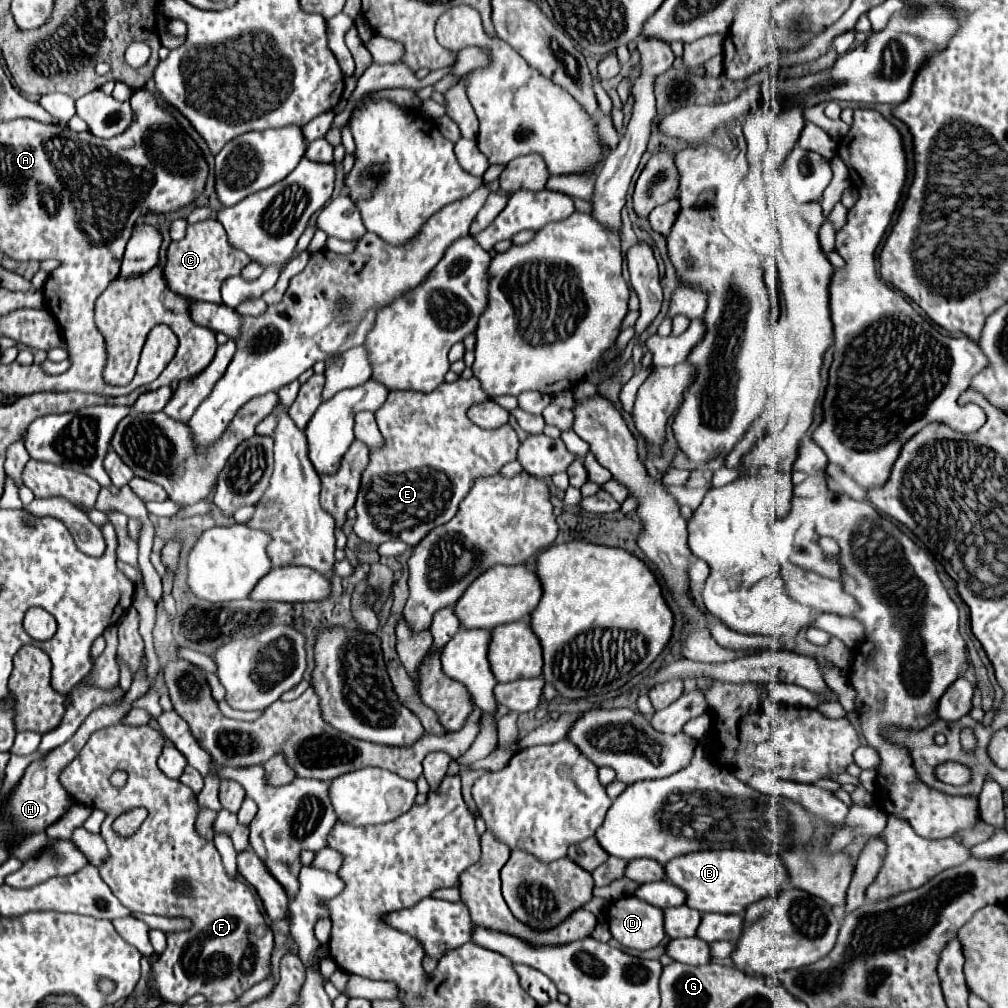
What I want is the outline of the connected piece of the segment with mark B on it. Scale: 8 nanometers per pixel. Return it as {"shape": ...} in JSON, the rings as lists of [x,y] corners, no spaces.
{"shape":[[[703,850],[673,858],[665,866],[667,878],[687,892],[687,906],[699,912],[743,914],[753,902],[775,896],[787,880],[787,868],[773,852]]]}

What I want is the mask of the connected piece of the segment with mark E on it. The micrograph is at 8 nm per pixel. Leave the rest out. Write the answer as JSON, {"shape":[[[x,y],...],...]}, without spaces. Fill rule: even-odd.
{"shape":[[[459,378],[454,382],[443,382],[433,392],[389,392],[385,404],[375,412],[379,430],[383,434],[381,450],[371,450],[371,458],[361,476],[361,488],[355,502],[357,520],[353,532],[369,544],[383,544],[387,540],[403,540],[409,546],[419,544],[433,528],[449,522],[459,502],[469,494],[473,482],[481,476],[499,474],[501,466],[517,460],[519,438],[515,430],[505,424],[495,430],[483,430],[467,418],[469,407],[485,401],[488,395],[482,390],[479,380]]]}

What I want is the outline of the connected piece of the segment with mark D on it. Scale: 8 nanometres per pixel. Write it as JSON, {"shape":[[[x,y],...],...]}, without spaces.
{"shape":[[[637,896],[615,900],[609,908],[609,932],[625,948],[651,950],[665,938],[663,910],[657,908],[657,906],[651,906],[647,902],[641,902]]]}

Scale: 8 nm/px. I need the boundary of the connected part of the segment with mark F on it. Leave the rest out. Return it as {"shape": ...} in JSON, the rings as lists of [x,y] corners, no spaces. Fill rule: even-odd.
{"shape":[[[117,724],[117,726],[101,728],[89,736],[79,756],[61,770],[59,782],[77,804],[99,808],[107,814],[107,818],[101,824],[101,834],[109,848],[111,858],[99,866],[99,874],[107,882],[107,886],[111,886],[113,894],[121,900],[121,904],[129,908],[131,912],[156,914],[165,918],[183,916],[191,920],[189,930],[167,932],[165,952],[159,956],[159,960],[151,968],[151,984],[149,984],[151,994],[159,996],[161,1000],[175,1002],[175,1004],[185,1004],[195,994],[203,994],[207,1002],[211,1004],[227,1004],[227,1002],[237,1000],[253,984],[267,978],[271,952],[273,952],[273,932],[267,926],[249,884],[241,876],[231,878],[221,864],[221,856],[215,844],[197,834],[195,820],[199,814],[199,806],[197,806],[197,796],[193,794],[193,790],[189,790],[179,780],[165,778],[165,774],[161,774],[161,770],[157,768],[157,758],[163,750],[163,744],[165,740],[161,732],[153,730],[147,724],[145,726]],[[115,770],[127,772],[127,782],[121,788],[115,788],[109,782],[109,776]],[[137,806],[143,806],[149,810],[147,820],[131,838],[119,838],[111,828],[113,820],[121,812],[137,808]],[[179,880],[189,880],[189,886],[191,886],[189,896],[183,896],[177,892]]]}

